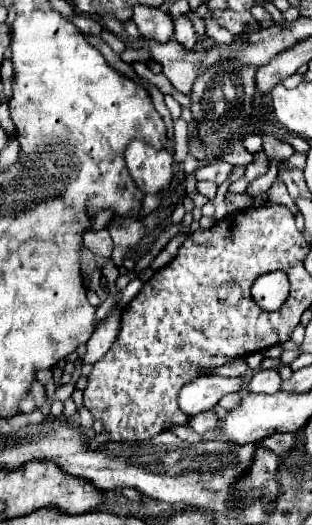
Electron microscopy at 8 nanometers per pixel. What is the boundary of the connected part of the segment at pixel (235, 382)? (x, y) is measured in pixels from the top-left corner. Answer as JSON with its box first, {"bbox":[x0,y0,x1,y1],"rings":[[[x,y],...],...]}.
{"bbox":[179,377,243,415],"rings":[[[201,377],[193,383],[187,383],[179,391],[179,407],[187,415],[197,415],[219,403],[221,397],[229,393],[239,393],[243,389],[243,379],[239,377]]]}

